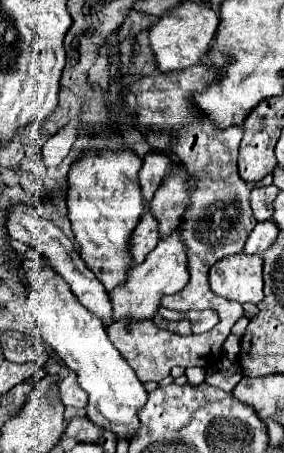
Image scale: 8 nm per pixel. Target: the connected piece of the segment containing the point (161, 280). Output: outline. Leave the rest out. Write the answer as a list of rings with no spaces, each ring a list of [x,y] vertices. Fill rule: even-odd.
[[[183,224],[175,228],[169,236],[161,238],[155,250],[149,252],[143,264],[137,264],[127,278],[127,284],[115,288],[109,292],[109,298],[113,302],[113,318],[121,320],[123,316],[133,316],[133,318],[153,318],[159,300],[165,294],[177,294],[185,284],[189,282],[189,268],[187,268],[187,258],[185,258],[185,244],[181,240]]]

